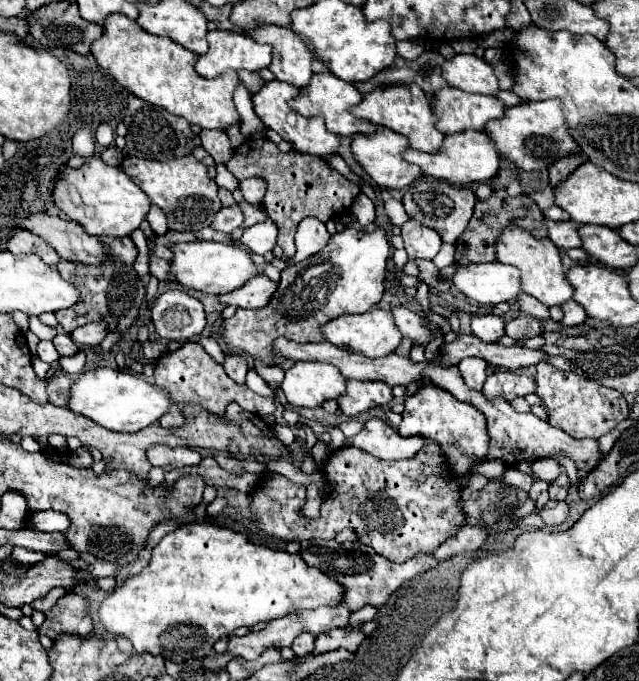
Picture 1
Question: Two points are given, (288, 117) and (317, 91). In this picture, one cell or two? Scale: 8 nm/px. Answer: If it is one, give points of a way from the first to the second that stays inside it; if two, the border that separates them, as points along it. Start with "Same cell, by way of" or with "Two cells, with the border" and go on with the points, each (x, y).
Two cells, with the border (301, 89), (299, 97), (294, 102), (290, 102), (290, 104), (305, 117), (322, 117), (327, 131), (339, 136)

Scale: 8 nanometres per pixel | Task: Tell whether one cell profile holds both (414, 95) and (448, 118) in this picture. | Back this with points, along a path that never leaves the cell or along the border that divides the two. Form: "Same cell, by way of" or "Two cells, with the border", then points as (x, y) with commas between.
Two cells, with the border (431, 97), (434, 110), (436, 111), (436, 116), (438, 117), (438, 121), (436, 124), (437, 129), (445, 133), (446, 136)

